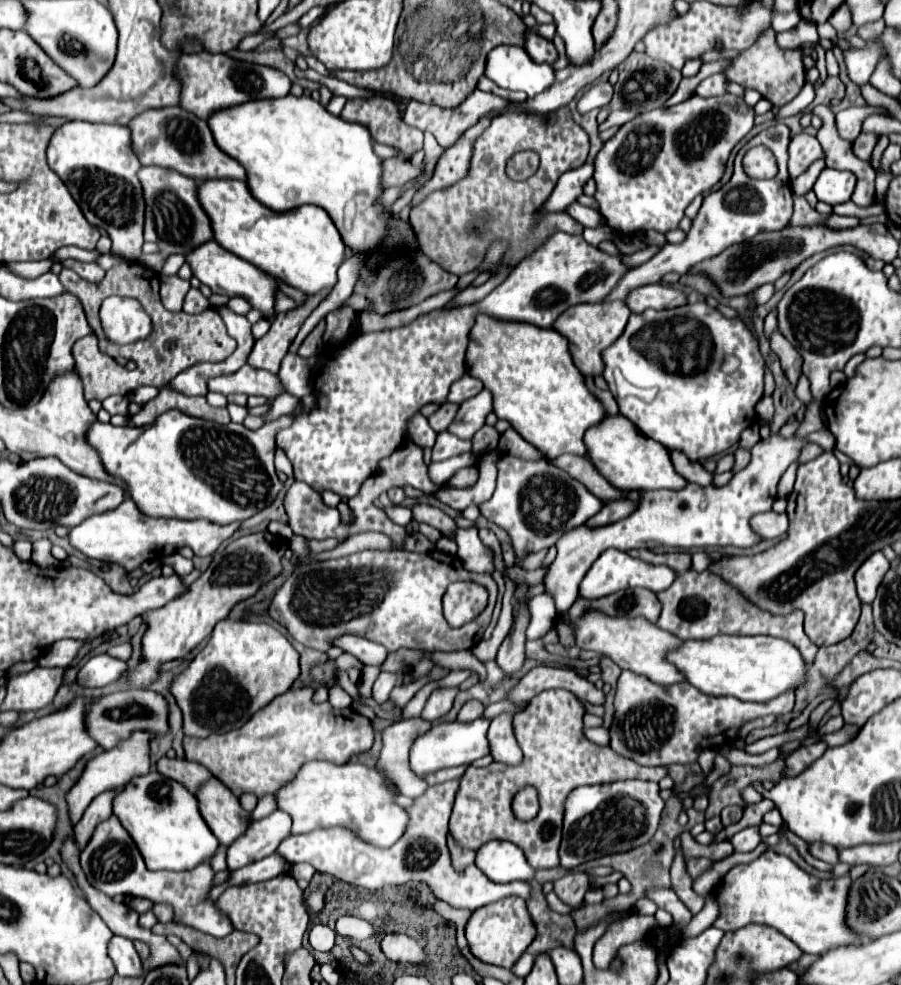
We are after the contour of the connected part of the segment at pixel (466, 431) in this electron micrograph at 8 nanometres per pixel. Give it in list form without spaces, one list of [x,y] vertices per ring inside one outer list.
[[[482,390],[480,394],[460,404],[456,418],[448,426],[448,432],[456,434],[458,438],[470,440],[484,426],[484,418],[490,410],[492,410],[492,394],[488,390]]]

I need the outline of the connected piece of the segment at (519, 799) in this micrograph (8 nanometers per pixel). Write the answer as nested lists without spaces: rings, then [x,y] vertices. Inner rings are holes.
[[[534,788],[520,790],[520,794],[516,794],[516,798],[514,798],[514,814],[520,820],[528,820],[530,816],[534,816],[534,812],[538,812],[536,790]]]

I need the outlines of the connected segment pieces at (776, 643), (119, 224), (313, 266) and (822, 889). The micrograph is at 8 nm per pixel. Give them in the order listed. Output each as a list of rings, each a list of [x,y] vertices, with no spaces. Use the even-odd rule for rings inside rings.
[[[716,636],[710,640],[684,640],[676,650],[670,650],[666,658],[686,674],[686,682],[704,694],[712,696],[734,696],[748,702],[766,702],[786,692],[788,688],[798,688],[806,676],[806,664],[800,652],[786,640],[772,636]]]
[[[72,120],[54,130],[46,156],[48,166],[66,184],[86,220],[108,232],[112,240],[112,254],[136,262],[142,256],[144,244],[144,198],[136,176],[140,162],[130,148],[130,130],[118,124]]]
[[[232,178],[202,182],[196,192],[198,202],[212,222],[214,240],[220,242],[224,250],[306,294],[316,294],[336,284],[338,266],[344,262],[344,244],[326,210],[300,206],[288,212],[274,212],[260,204],[244,182]]]
[[[764,852],[750,864],[734,866],[716,890],[720,914],[713,926],[734,932],[746,924],[768,924],[788,936],[806,954],[824,954],[830,948],[860,944],[862,938],[852,932],[846,922],[846,896],[850,878],[818,880],[802,872],[790,858],[778,852]]]

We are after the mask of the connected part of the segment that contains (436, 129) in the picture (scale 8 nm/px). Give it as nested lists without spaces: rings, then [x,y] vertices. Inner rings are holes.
[[[474,90],[474,94],[468,94],[468,98],[464,102],[460,102],[460,106],[456,108],[442,108],[442,106],[428,106],[428,104],[422,104],[422,102],[416,102],[416,100],[410,100],[408,102],[408,108],[406,108],[406,114],[404,114],[404,122],[410,124],[410,126],[416,126],[418,130],[422,132],[432,132],[434,138],[438,140],[438,144],[442,148],[446,146],[452,146],[456,142],[456,138],[460,138],[460,134],[478,122],[478,118],[490,110],[500,110],[508,106],[508,100],[502,100],[494,94],[488,94],[488,92],[482,92],[482,90]]]

